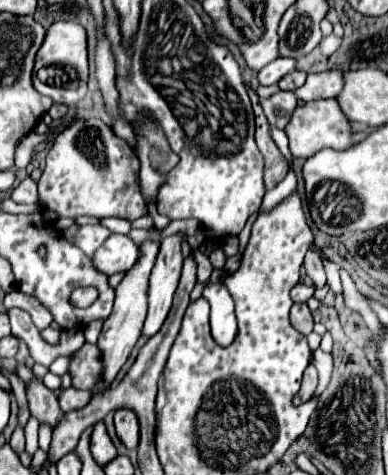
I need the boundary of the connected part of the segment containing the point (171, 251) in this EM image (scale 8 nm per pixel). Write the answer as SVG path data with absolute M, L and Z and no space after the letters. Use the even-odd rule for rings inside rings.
M170 235L162 241L156 265L150 275L150 291L148 291L148 317L144 321L144 335L152 337L160 331L170 307L172 295L178 287L182 273L184 257L182 256L182 237Z

